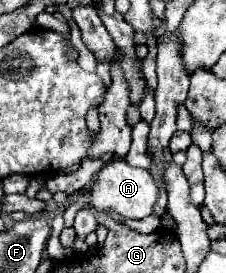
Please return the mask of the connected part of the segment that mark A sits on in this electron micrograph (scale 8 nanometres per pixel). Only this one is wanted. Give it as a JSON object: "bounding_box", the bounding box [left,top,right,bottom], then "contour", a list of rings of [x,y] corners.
{"bounding_box":[90,158,160,220],"contour":[[[114,158],[98,172],[96,182],[92,186],[92,202],[90,204],[98,212],[106,212],[108,208],[112,208],[124,218],[140,220],[140,218],[146,218],[146,216],[150,216],[154,212],[158,196],[160,196],[158,184],[154,182],[154,178],[152,178],[152,174],[148,170],[132,168],[126,160]]]}

